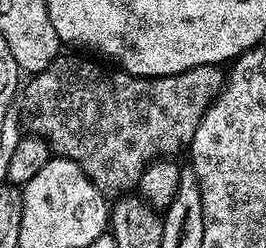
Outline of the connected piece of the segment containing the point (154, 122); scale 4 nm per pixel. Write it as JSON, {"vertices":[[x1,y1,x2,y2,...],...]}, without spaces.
{"vertices":[[84,55,76,56,80,57,57,57,50,67,29,80,32,82,28,90,27,85,23,90,24,109,32,120,31,132,47,137,55,156,78,163,78,167,82,167,84,174,105,195,135,190,149,161,176,155,183,145,184,148,191,146,194,131,198,131,198,123,202,123,206,111,224,88,226,80,225,70,218,65,194,67,190,71,165,77,135,77,119,67,109,67]]}

